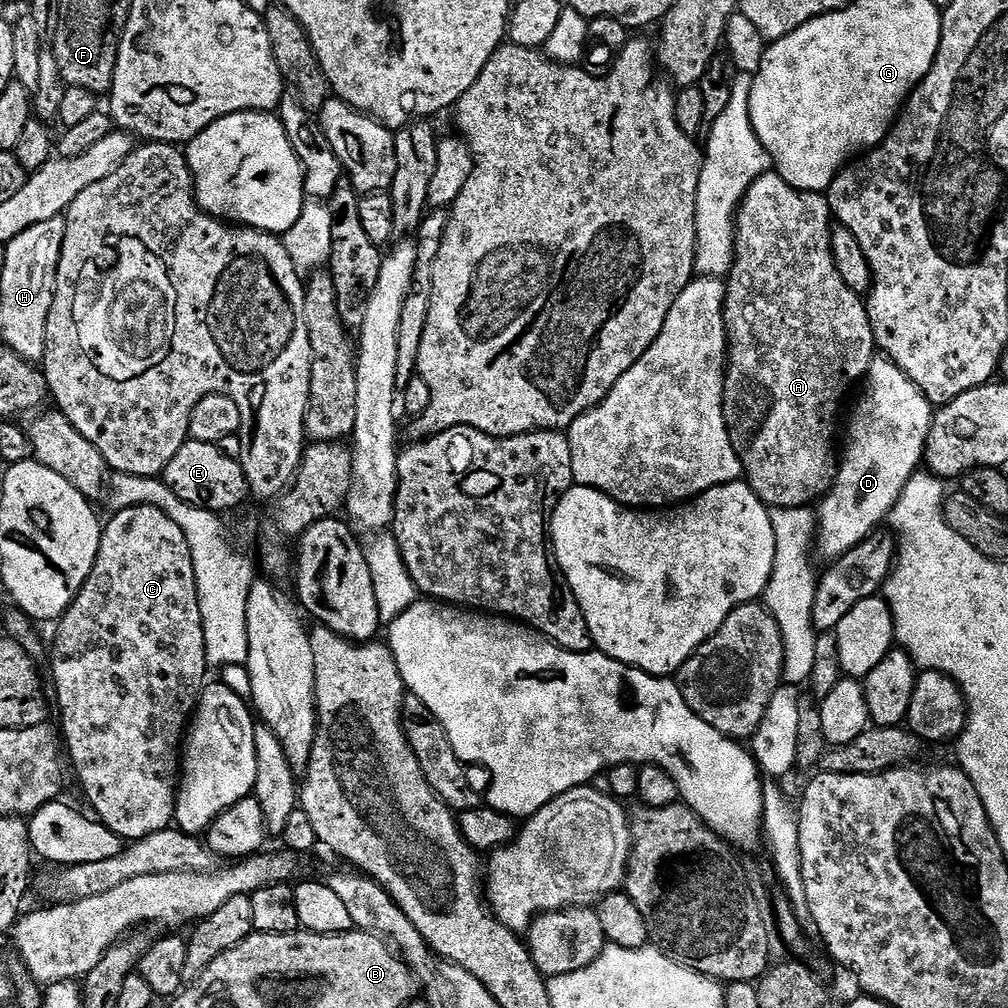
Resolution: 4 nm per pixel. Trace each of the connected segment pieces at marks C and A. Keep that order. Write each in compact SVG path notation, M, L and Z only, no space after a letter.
M136 505L132 509L122 509L117 511L112 517L113 520L103 525L100 534L100 545L98 546L98 554L94 558L94 566L90 570L90 574L86 578L84 585L78 590L78 594L72 600L67 610L64 611L64 615L60 617L58 621L58 627L60 629L56 632L56 645L50 648L50 656L52 652L52 680L56 683L56 696L54 692L54 700L60 703L60 724L62 729L62 740L66 745L66 756L72 764L76 767L76 776L80 779L80 784L84 787L84 792L88 795L88 800L92 803L91 811L98 817L100 823L105 824L109 830L116 836L120 837L124 842L135 842L137 840L145 840L150 834L160 832L162 829L169 827L173 823L176 815L176 794L178 791L178 777L182 771L182 741L186 735L186 729L192 719L193 712L196 711L196 706L200 702L200 693L204 691L206 687L206 681L209 679L208 672L210 673L210 665L206 658L206 638L204 637L204 631L202 630L202 610L198 606L198 586L196 585L196 578L194 572L194 564L191 561L190 547L186 544L186 534L178 528L177 523L173 519L168 518L162 510L156 509L150 505Z
M775 170L758 177L746 190L744 200L736 210L736 257L726 277L724 290L724 328L728 331L728 355L724 374L724 417L730 434L730 442L744 467L746 483L758 494L763 504L773 508L803 508L819 501L836 481L838 471L838 440L836 444L836 419L840 416L840 403L852 387L867 376L872 361L877 359L878 349L874 330L870 326L867 303L838 274L830 250L830 234L834 217L828 206L827 195L819 192L803 192L787 184Z

